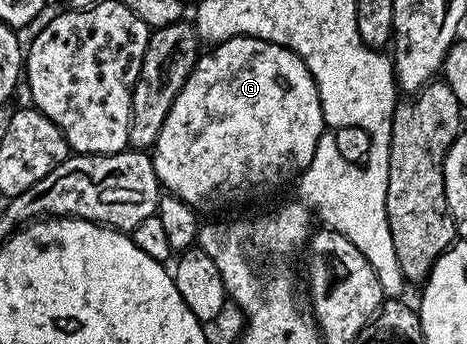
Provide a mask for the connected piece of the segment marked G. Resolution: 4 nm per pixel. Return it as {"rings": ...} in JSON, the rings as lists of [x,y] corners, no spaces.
{"rings":[[[230,37],[228,41],[218,42],[212,49],[215,49],[212,53],[204,52],[198,58],[189,79],[185,79],[185,87],[181,87],[177,99],[173,99],[173,107],[169,107],[169,115],[165,115],[165,127],[161,127],[161,135],[157,135],[157,143],[153,150],[155,174],[160,186],[166,192],[177,195],[185,203],[189,203],[196,211],[211,209],[219,200],[223,200],[227,205],[235,205],[238,201],[245,200],[247,196],[259,197],[270,189],[281,188],[290,177],[298,178],[303,170],[310,166],[314,152],[317,151],[318,139],[325,133],[321,99],[315,80],[303,60],[294,51],[256,37]]]}

